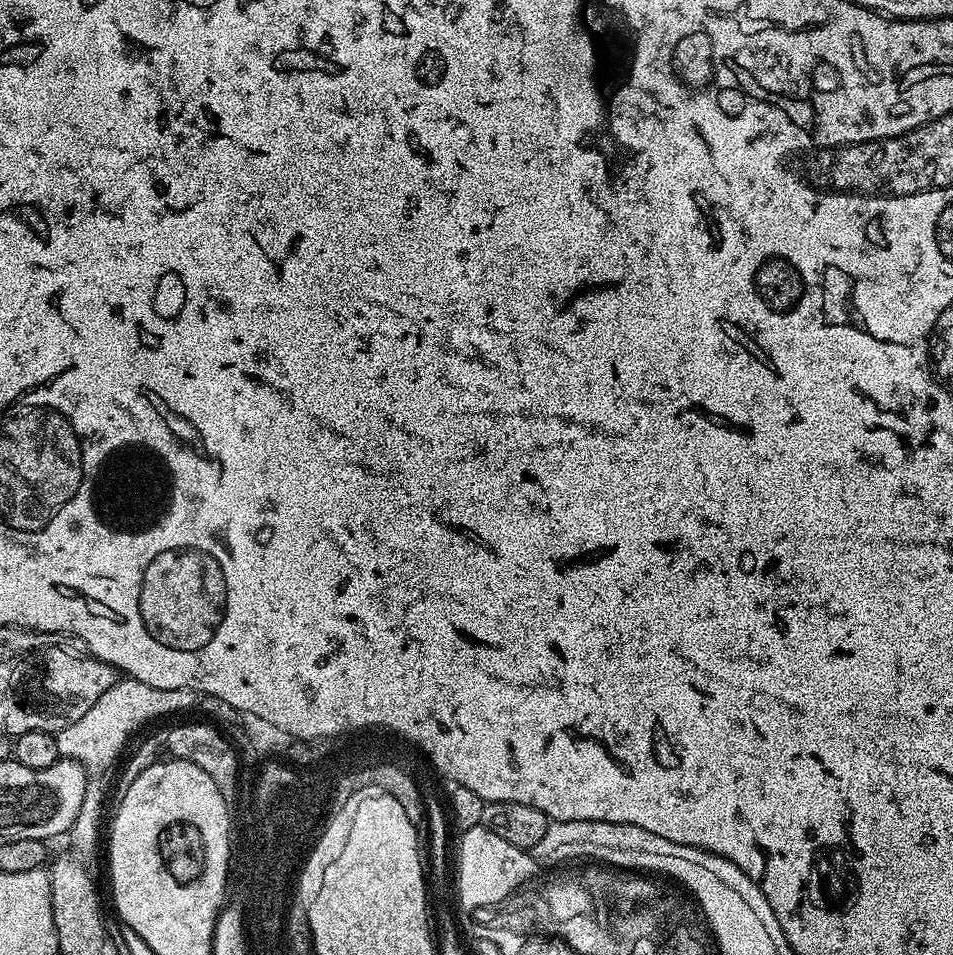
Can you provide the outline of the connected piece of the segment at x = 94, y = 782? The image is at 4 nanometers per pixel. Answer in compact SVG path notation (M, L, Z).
M120 678L110 690L106 690L106 694L102 694L102 698L98 698L98 702L94 702L94 706L90 706L90 710L86 710L86 714L82 718L78 718L78 722L70 722L70 726L66 726L61 732L55 733L58 742L58 750L61 757L65 760L76 760L83 768L88 769L88 785L86 786L86 794L82 798L82 806L78 810L78 818L72 823L68 829L67 839L72 839L72 844L80 852L92 852L96 848L96 843L101 843L102 832L100 836L100 815L104 812L104 795L108 792L108 784L104 779L108 776L108 771L116 764L116 759L120 756L120 751L128 744L128 739L145 726L148 726L151 719L159 712L167 712L169 709L181 708L192 700L191 695L184 692L157 692L153 691L153 686L146 686L142 682L131 678Z

